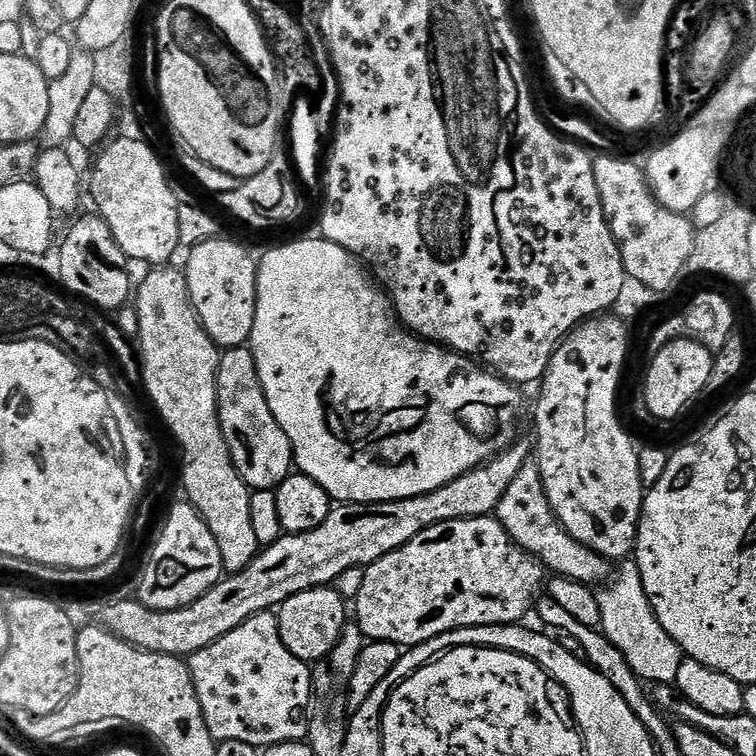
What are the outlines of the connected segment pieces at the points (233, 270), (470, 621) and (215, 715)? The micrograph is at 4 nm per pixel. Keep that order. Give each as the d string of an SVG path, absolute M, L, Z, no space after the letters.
M221 238L207 240L194 246L187 253L188 265L182 271L194 310L216 347L243 348L252 339L254 314L256 313L257 261L240 244Z
M495 515L438 522L398 550L367 565L364 572L365 581L354 599L355 623L369 641L385 640L401 646L425 644L430 638L438 638L457 628L519 624L527 612L529 615L533 611L546 577L544 565L512 541Z
M275 611L254 614L226 638L187 657L186 663L213 740L246 742L263 750L307 737L312 670L283 645Z

